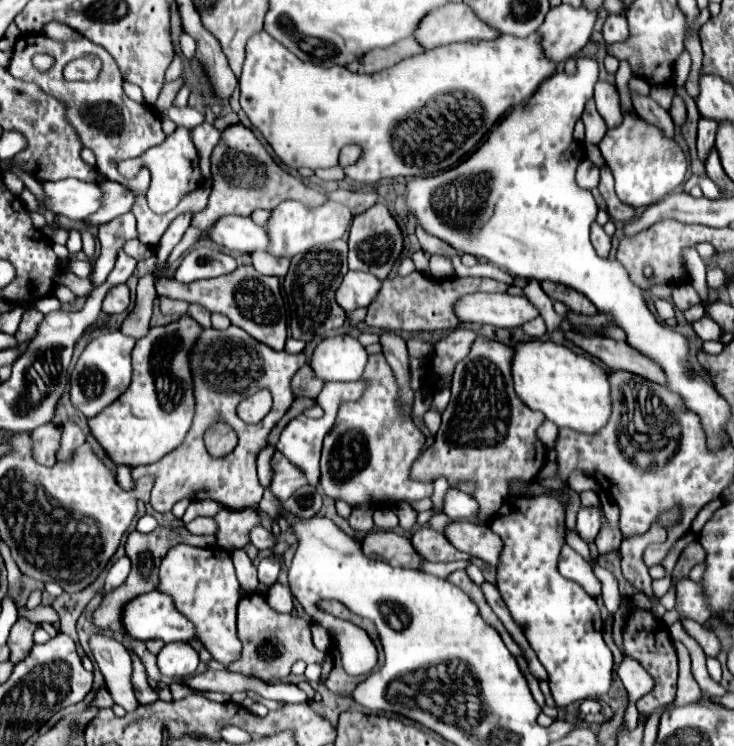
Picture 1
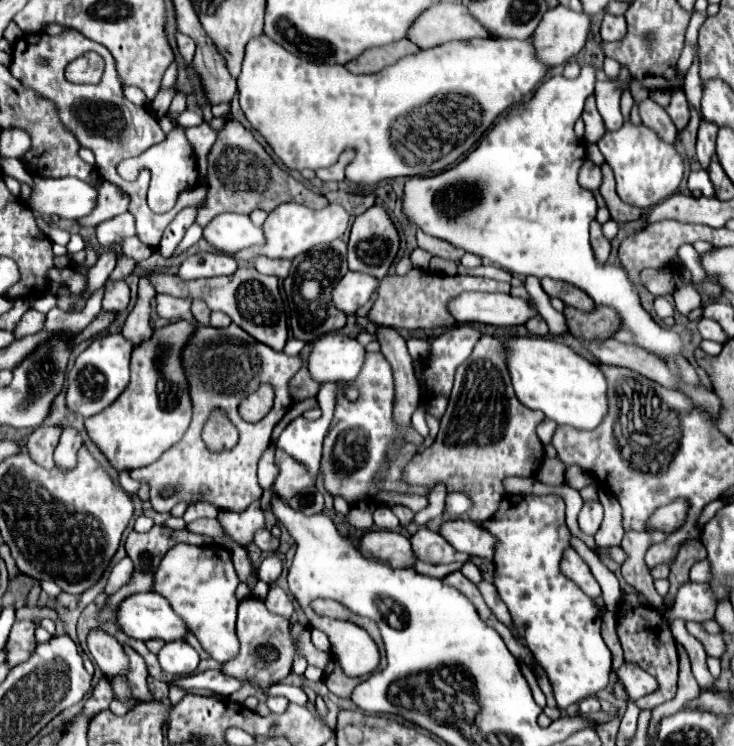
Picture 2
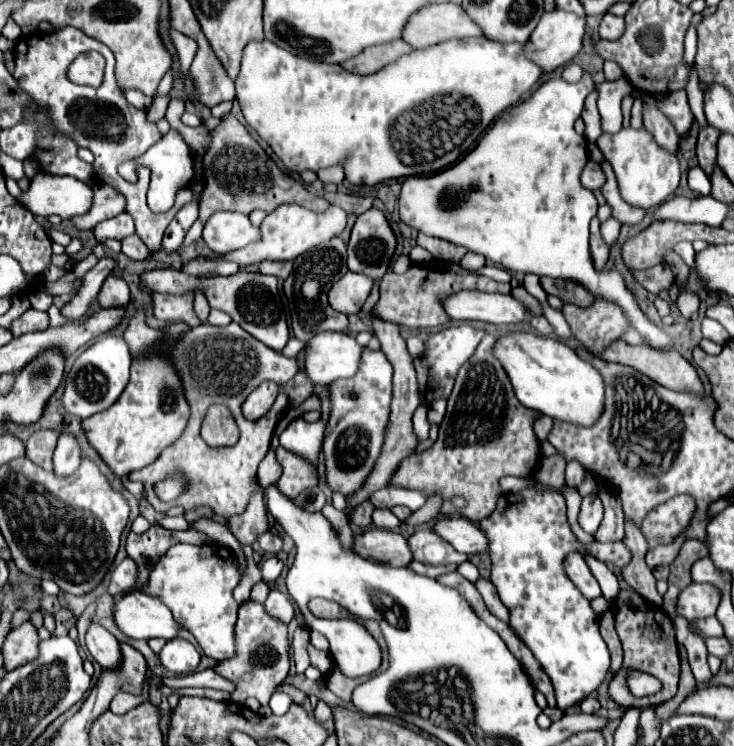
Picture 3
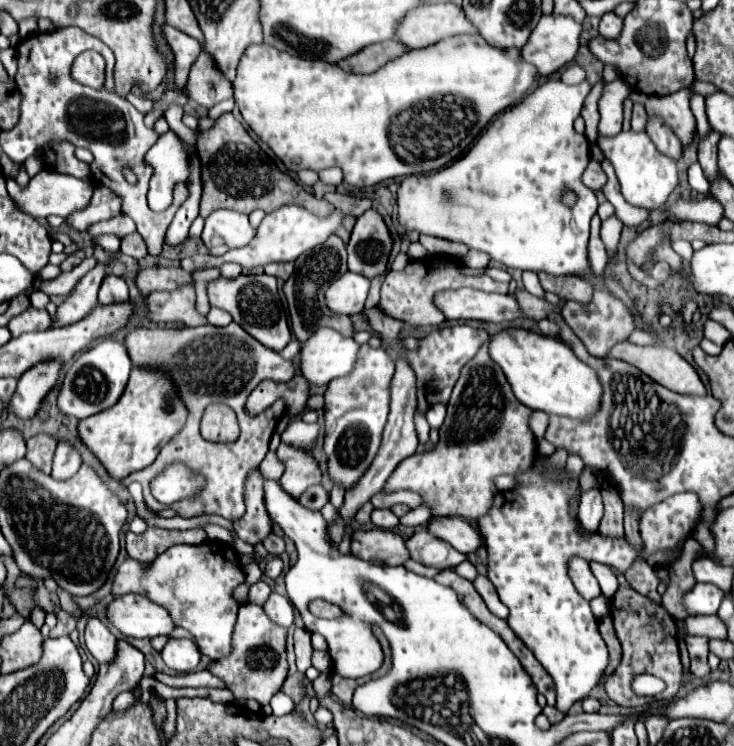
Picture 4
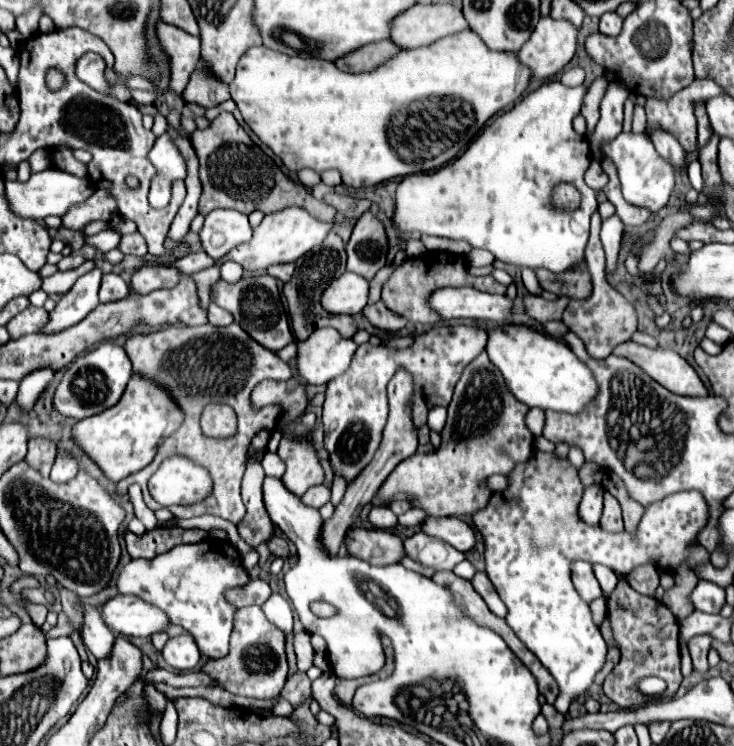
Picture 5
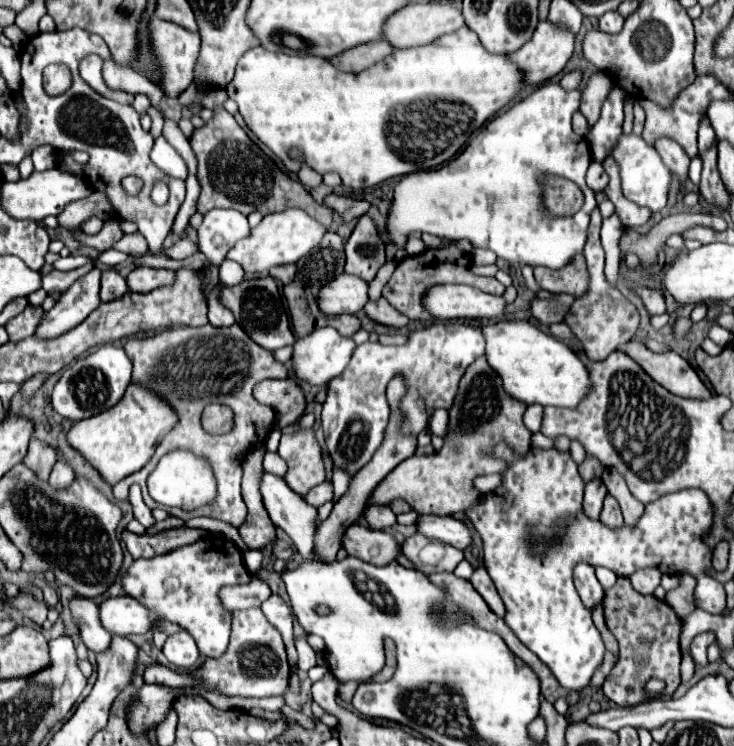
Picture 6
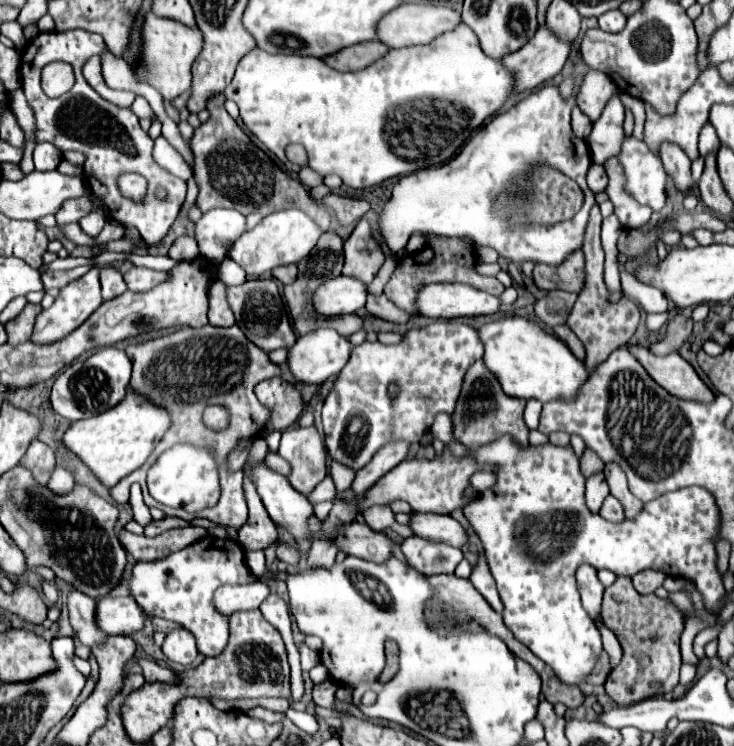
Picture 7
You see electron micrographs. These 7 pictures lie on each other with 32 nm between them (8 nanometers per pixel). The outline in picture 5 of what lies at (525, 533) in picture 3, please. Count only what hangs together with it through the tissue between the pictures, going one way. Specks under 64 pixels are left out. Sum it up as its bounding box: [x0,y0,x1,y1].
[474,450,710,712]

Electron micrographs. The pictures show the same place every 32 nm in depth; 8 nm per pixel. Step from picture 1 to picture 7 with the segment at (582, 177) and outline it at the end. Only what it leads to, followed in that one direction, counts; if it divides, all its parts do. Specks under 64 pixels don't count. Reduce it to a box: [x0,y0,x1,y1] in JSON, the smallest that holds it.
[588,164,608,192]

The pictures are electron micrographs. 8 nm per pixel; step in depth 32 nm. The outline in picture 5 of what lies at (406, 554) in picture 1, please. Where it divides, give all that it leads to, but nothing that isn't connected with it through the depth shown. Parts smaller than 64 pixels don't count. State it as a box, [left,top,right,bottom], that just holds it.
[346,528,406,566]

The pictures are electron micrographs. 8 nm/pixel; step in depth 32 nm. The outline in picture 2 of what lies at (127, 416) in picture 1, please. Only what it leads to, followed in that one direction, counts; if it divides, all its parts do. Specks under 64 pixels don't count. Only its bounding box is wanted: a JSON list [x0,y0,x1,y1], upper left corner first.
[86,320,198,472]

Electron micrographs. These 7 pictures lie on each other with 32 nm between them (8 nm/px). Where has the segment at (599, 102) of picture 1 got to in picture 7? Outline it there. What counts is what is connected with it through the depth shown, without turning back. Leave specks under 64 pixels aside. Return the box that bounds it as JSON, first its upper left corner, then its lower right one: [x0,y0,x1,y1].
[588,92,624,164]

